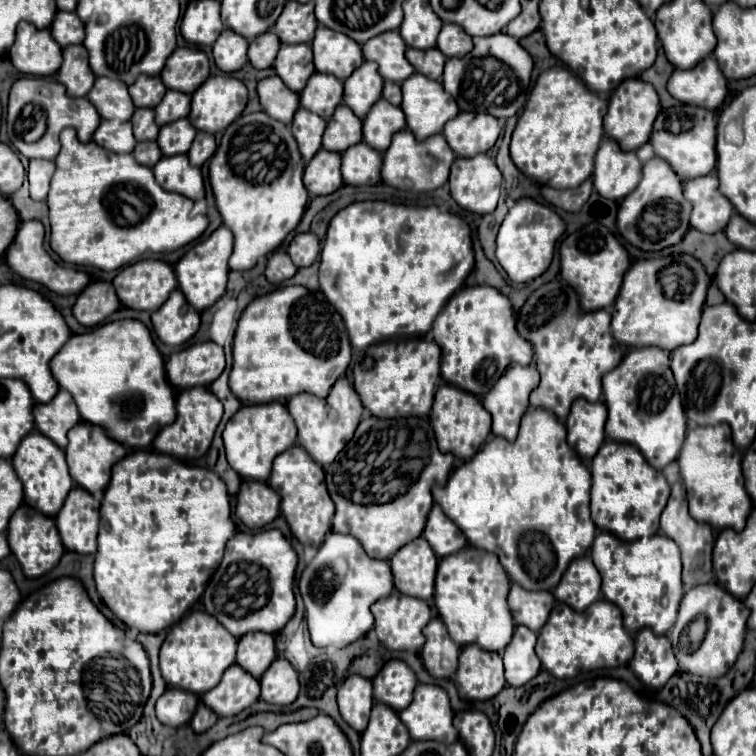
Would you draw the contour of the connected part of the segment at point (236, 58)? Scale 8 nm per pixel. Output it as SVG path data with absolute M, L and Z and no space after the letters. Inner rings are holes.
M228 28L218 36L218 40L212 46L214 62L222 72L240 70L248 60L246 50L248 50L248 40Z

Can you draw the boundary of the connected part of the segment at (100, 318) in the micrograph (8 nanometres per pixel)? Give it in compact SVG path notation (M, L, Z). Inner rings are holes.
M92 282L74 304L74 316L82 326L98 326L120 308L120 300L110 282Z

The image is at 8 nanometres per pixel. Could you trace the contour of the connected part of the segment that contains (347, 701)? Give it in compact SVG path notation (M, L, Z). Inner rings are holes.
M350 676L338 690L338 706L346 724L362 734L372 710L372 682L362 676Z

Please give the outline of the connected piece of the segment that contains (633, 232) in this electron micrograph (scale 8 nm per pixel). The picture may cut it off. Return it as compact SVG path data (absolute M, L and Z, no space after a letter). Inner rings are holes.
M654 156L644 162L638 188L630 192L618 208L616 226L628 244L644 252L660 252L670 244L678 244L686 236L690 230L690 202L682 196L682 180L662 158Z

